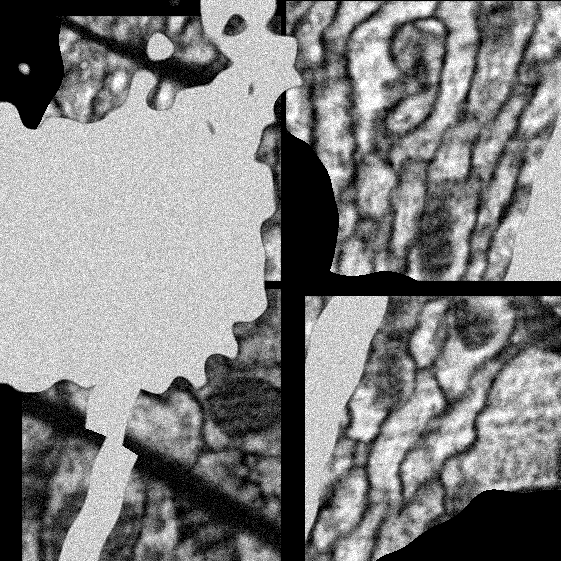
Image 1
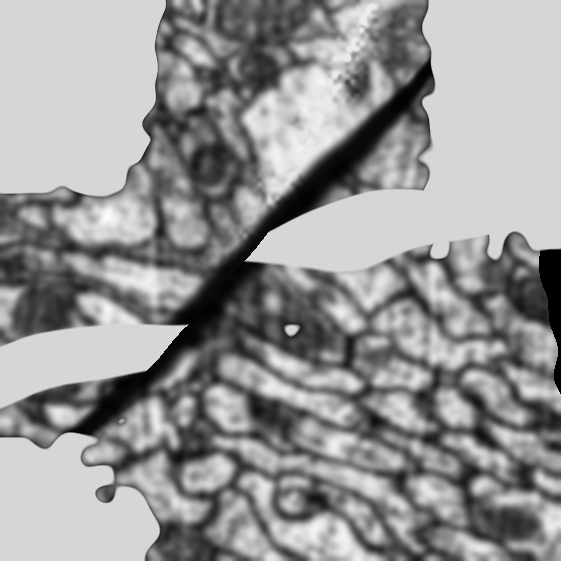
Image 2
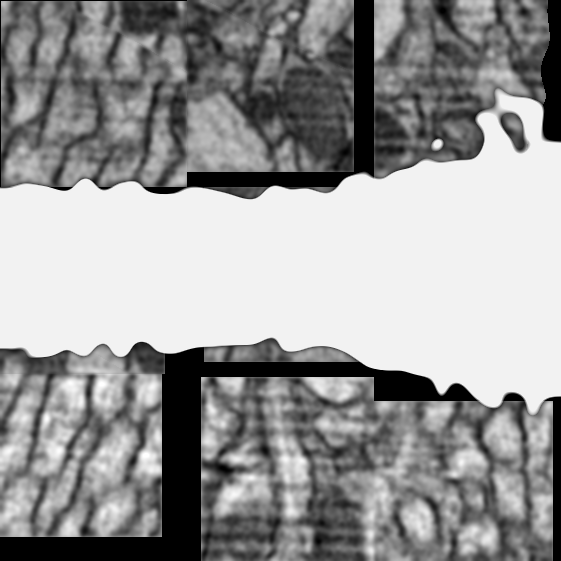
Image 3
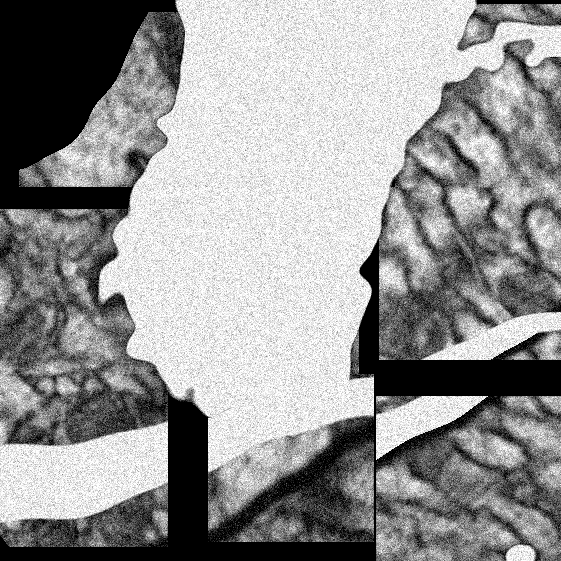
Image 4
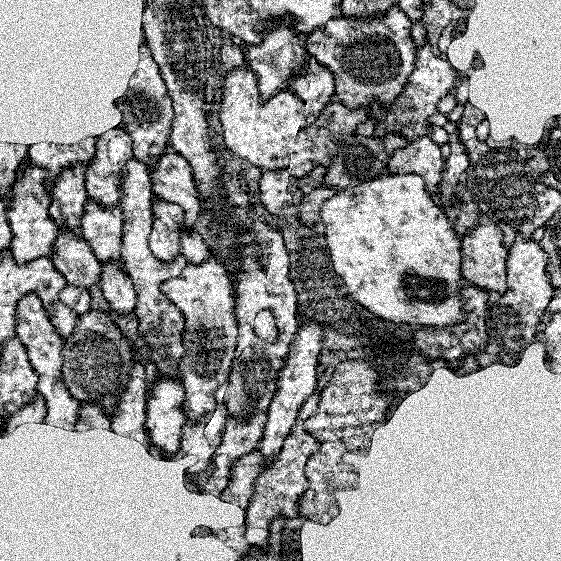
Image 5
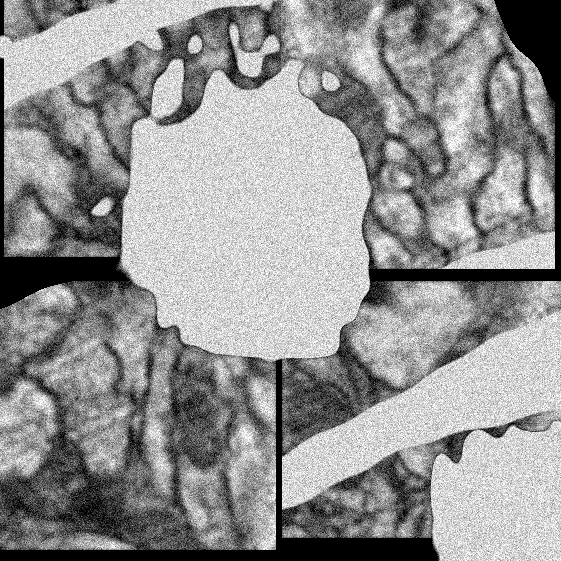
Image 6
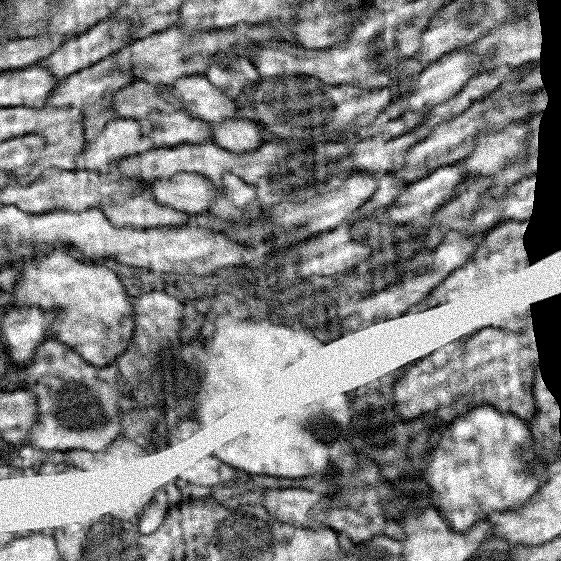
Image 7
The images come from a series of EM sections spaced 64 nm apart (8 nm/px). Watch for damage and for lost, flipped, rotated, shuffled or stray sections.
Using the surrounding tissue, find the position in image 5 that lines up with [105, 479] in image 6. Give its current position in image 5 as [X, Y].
[358, 364]

